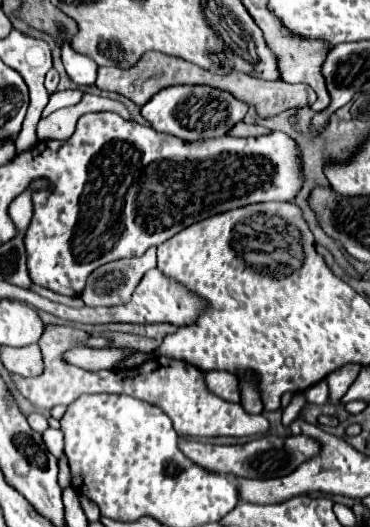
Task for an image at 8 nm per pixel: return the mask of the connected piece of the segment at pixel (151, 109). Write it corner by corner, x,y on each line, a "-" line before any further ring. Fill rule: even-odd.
172,85
158,91
144,107
142,117
156,129
176,135
184,141
198,141
202,137
226,135
238,121
244,119
248,105
238,101
230,91
214,89
208,85
-
208,113
210,119
208,119

